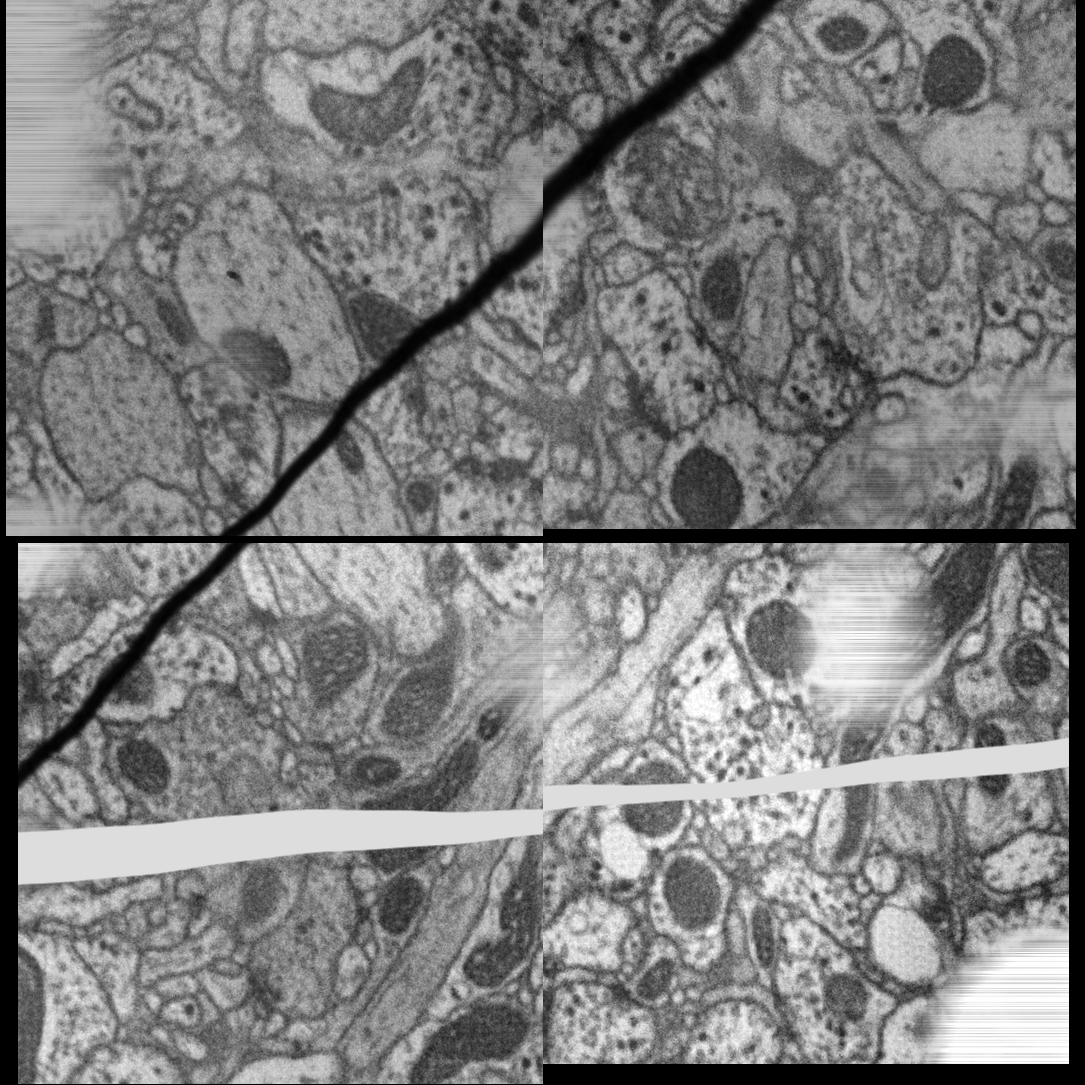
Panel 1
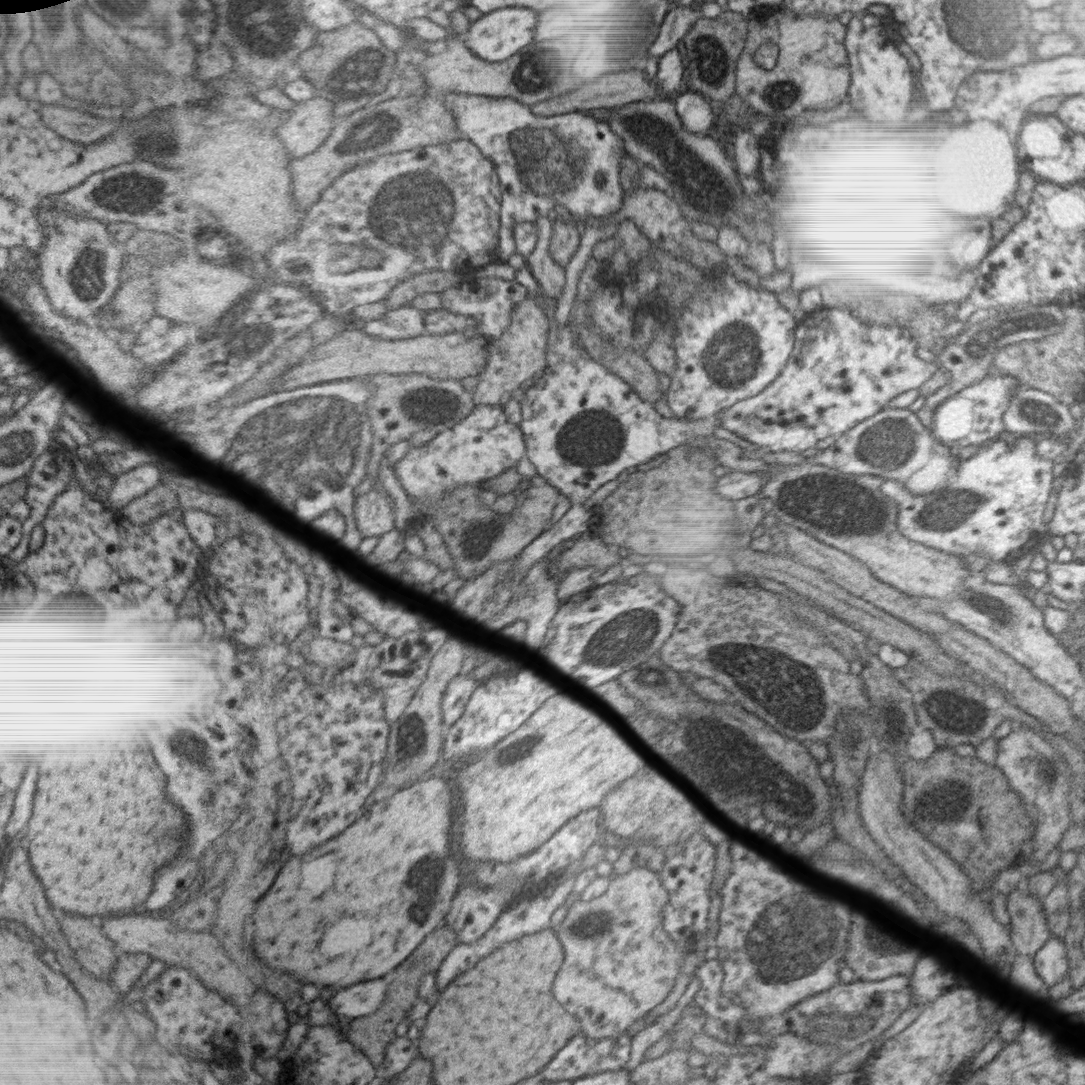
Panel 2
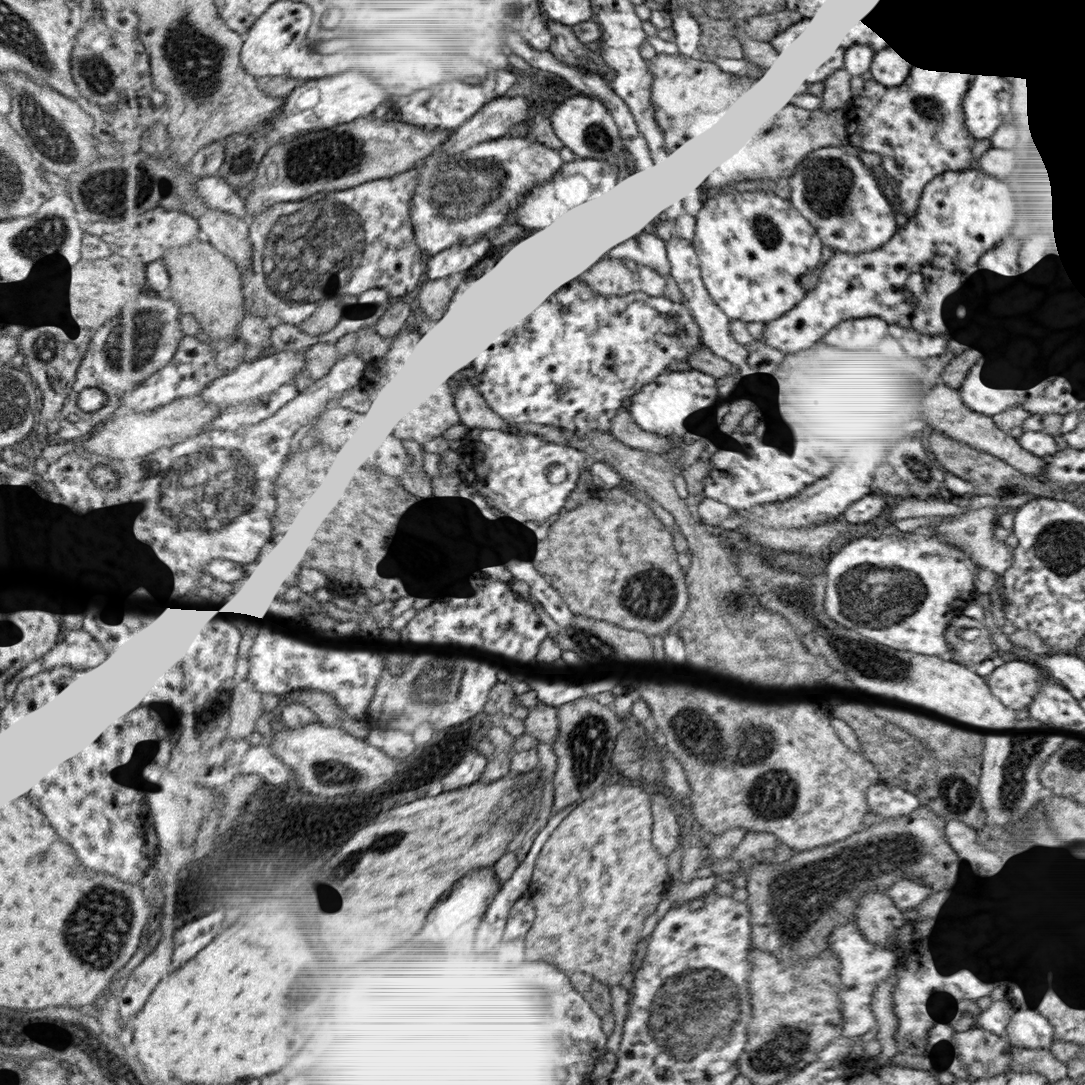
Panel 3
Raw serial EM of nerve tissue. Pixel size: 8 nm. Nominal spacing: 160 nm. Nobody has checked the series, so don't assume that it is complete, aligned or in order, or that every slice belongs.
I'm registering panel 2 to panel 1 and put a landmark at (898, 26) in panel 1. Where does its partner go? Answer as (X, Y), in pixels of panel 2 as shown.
(82, 250)

